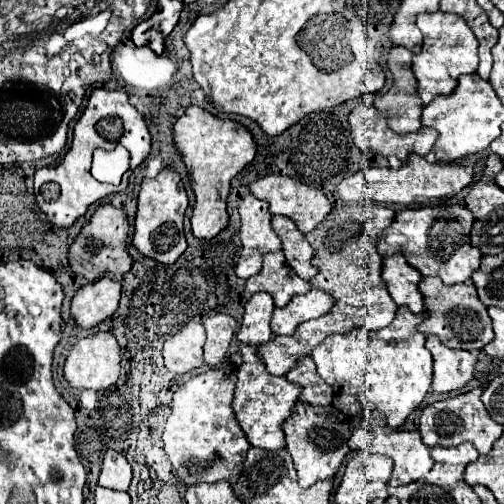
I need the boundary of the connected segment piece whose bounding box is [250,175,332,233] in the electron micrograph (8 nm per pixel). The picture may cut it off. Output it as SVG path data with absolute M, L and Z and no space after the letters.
M268 175L268 177L254 181L250 185L250 193L262 201L268 201L272 215L284 215L284 217L292 219L302 233L308 233L310 229L314 229L332 209L330 201L326 199L326 195L322 191L308 187L296 179L282 177L282 175Z

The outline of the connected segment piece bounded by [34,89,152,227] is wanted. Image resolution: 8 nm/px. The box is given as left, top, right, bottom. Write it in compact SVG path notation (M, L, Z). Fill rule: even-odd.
M94 89L92 95L90 95L90 99L88 99L88 105L86 105L82 117L78 119L78 123L74 127L72 147L68 149L68 153L64 155L64 159L60 161L60 165L56 165L54 169L50 169L50 167L38 169L36 175L34 175L36 203L48 215L50 223L54 223L56 227L70 227L80 215L84 215L88 211L88 207L92 203L96 203L98 199L106 197L108 193L120 191L120 187L98 183L90 175L90 163L92 163L94 149L98 149L98 147L102 147L102 149L114 149L118 143L122 143L132 153L132 163L140 165L148 157L150 147L152 147L148 125L146 125L144 117L136 111L136 107L130 105L126 91ZM50 181L54 181L60 187L60 195L58 195L58 199L46 201L42 197L42 185L50 183Z

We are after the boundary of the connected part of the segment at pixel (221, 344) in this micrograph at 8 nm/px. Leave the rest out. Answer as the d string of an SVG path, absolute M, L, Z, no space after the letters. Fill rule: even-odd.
M218 313L204 321L206 327L206 343L204 343L204 361L210 367L216 367L224 361L230 341L236 333L236 319L230 315Z

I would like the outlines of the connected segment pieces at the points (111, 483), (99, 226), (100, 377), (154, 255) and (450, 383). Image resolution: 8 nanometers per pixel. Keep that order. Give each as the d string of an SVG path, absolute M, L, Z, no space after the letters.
M108 449L104 453L104 463L102 463L102 471L98 477L98 485L110 487L116 491L128 491L130 481L132 481L132 467L126 461L126 457Z
M100 205L92 219L82 227L80 235L70 243L68 261L70 269L82 275L86 281L96 281L106 273L126 275L132 267L132 257L126 251L126 235L128 235L128 219L124 211L112 205Z
M94 333L84 339L80 339L68 353L64 361L64 379L70 383L74 389L94 389L94 391L104 391L110 385L118 381L120 375L120 347L114 339L112 333Z
M164 167L158 177L144 179L138 195L138 211L136 211L136 231L132 245L144 255L160 265L172 265L184 251L186 239L182 233L182 219L188 207L188 197L184 185L180 183L180 175L170 167Z
M436 335L426 339L426 349L434 357L434 393L450 393L462 389L466 383L474 379L476 355L462 349L448 349L440 345Z

